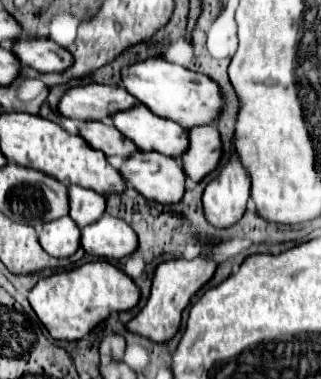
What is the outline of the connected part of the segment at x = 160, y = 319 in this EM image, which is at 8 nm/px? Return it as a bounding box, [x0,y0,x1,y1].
[126,254,216,344]

